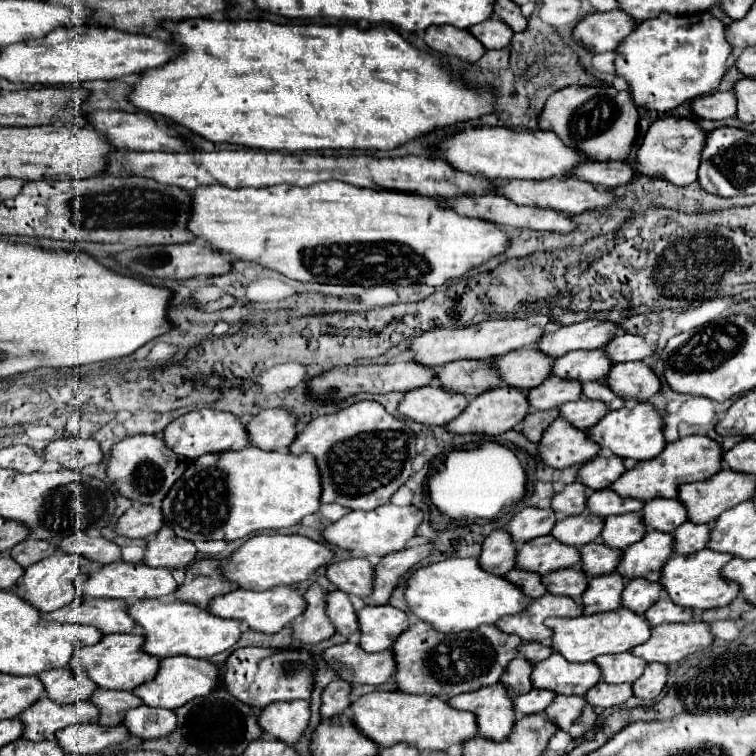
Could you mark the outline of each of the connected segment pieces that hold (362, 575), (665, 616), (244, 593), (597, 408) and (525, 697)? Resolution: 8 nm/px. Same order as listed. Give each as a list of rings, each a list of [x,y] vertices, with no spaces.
[[[350,558],[334,562],[326,568],[326,578],[342,592],[366,598],[372,594],[376,570],[366,558]]]
[[[666,596],[666,598],[660,598],[644,616],[648,618],[650,626],[658,626],[664,622],[690,622],[694,618],[694,610],[676,606],[672,598]]]
[[[276,586],[264,592],[252,592],[252,590],[244,590],[238,588],[226,596],[218,596],[210,602],[208,610],[220,618],[234,618],[240,622],[246,622],[252,630],[258,632],[266,632],[266,634],[274,634],[278,630],[282,630],[286,624],[290,624],[294,618],[298,618],[300,614],[304,614],[306,610],[306,602],[304,596],[298,592],[298,588],[294,586]]]
[[[584,396],[576,402],[566,402],[564,406],[560,406],[560,416],[582,430],[596,426],[604,418],[606,412],[608,412],[608,408],[604,402],[588,400]]]
[[[532,688],[530,692],[514,698],[514,706],[516,706],[516,712],[522,712],[522,714],[534,714],[534,712],[544,712],[546,706],[556,698],[556,692],[552,694],[552,690],[538,690],[538,688]]]

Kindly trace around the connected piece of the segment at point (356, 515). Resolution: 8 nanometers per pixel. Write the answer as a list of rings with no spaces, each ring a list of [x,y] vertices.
[[[384,504],[376,510],[352,510],[338,522],[324,528],[324,538],[332,546],[340,546],[344,550],[350,550],[354,556],[386,556],[398,550],[404,550],[408,542],[416,536],[418,526],[422,524],[424,514],[416,506],[396,506],[396,504]]]

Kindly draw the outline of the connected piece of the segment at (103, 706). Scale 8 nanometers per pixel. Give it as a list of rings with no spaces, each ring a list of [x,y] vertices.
[[[98,688],[96,694],[92,694],[92,702],[100,706],[98,722],[108,722],[108,726],[118,726],[118,722],[124,720],[128,710],[138,708],[142,704],[142,700],[134,692],[104,688]]]

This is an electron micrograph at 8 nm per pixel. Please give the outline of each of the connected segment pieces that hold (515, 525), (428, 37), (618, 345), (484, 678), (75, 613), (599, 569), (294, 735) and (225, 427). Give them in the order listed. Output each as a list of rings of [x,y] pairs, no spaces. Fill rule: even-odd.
[[[522,508],[506,526],[506,530],[512,534],[516,544],[528,542],[538,536],[546,536],[552,532],[552,526],[556,524],[556,512],[552,508]]]
[[[430,26],[424,34],[424,42],[436,52],[460,58],[464,62],[476,62],[486,52],[484,46],[468,34],[468,30],[454,26]]]
[[[620,334],[620,338],[614,338],[604,346],[604,350],[612,350],[612,356],[616,362],[632,362],[632,360],[644,360],[648,356],[656,354],[656,344],[646,342],[644,336],[634,334]]]
[[[412,620],[408,632],[400,634],[392,646],[398,664],[394,680],[402,692],[432,694],[442,700],[450,700],[456,694],[496,684],[508,662],[518,656],[520,644],[520,638],[506,634],[496,626],[482,626],[480,630],[472,632],[444,634],[428,622]]]
[[[78,598],[76,602],[70,602],[68,606],[44,614],[46,620],[54,622],[68,622],[68,624],[90,624],[98,628],[102,634],[114,634],[114,632],[132,632],[136,630],[136,622],[128,618],[128,604],[124,600],[84,600]]]
[[[600,540],[582,546],[580,554],[582,554],[582,570],[588,572],[588,576],[610,574],[618,568],[622,560],[622,550],[614,550]]]
[[[306,700],[274,702],[266,706],[258,718],[264,732],[286,744],[296,744],[310,722],[310,704]]]
[[[202,408],[202,410],[188,412],[188,414],[176,418],[174,422],[170,422],[164,428],[164,442],[172,450],[176,450],[176,454],[182,454],[182,456],[194,460],[194,458],[200,458],[202,454],[222,454],[228,450],[242,450],[248,446],[250,436],[248,436],[246,424],[236,414]]]

